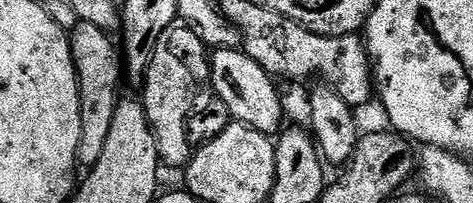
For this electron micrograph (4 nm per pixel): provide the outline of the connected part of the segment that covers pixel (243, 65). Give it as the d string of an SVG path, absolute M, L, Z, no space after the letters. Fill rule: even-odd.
M219 49L210 56L209 62L210 86L214 95L225 101L234 122L244 123L246 127L270 136L274 136L284 126L283 103L279 100L278 89L275 88L276 80L265 69L261 69L257 61L253 61L241 49Z

